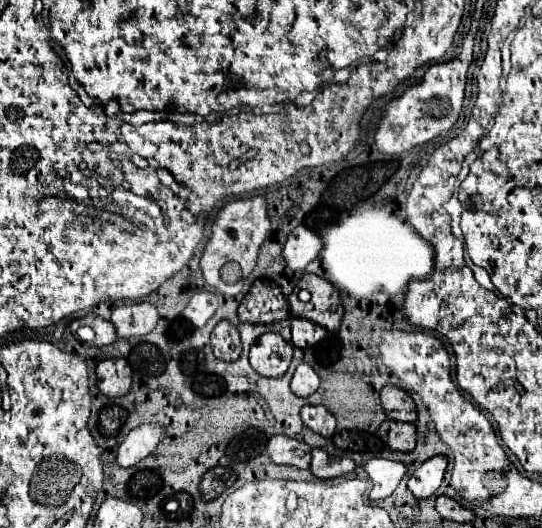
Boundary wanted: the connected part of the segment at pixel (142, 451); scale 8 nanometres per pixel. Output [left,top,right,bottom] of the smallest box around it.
[117,423,167,467]

